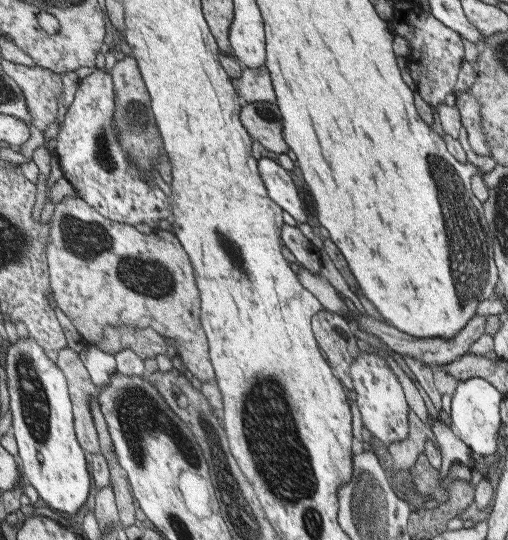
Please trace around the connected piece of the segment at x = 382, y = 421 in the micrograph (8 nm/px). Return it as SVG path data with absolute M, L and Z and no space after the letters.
M360 353L349 365L349 378L355 391L355 403L361 414L363 431L365 434L373 434L371 440L377 440L379 444L389 446L407 436L407 404L403 400L401 386L393 372L387 367L387 363L379 355Z

